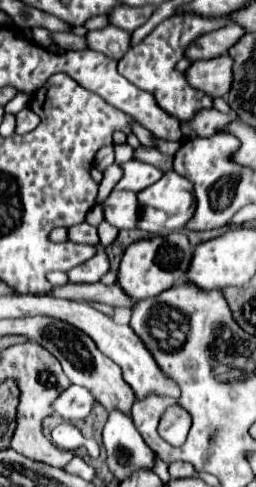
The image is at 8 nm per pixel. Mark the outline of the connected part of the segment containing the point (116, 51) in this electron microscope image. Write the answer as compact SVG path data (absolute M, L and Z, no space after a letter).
M106 26L102 30L92 30L86 34L86 42L90 50L102 52L114 60L120 60L130 48L130 34L116 26Z

